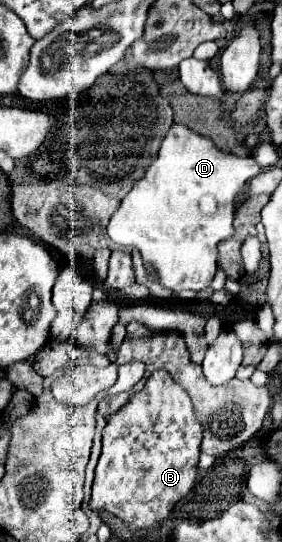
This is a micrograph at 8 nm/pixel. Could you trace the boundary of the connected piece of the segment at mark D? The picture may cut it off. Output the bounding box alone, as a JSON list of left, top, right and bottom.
[107,125,259,295]

